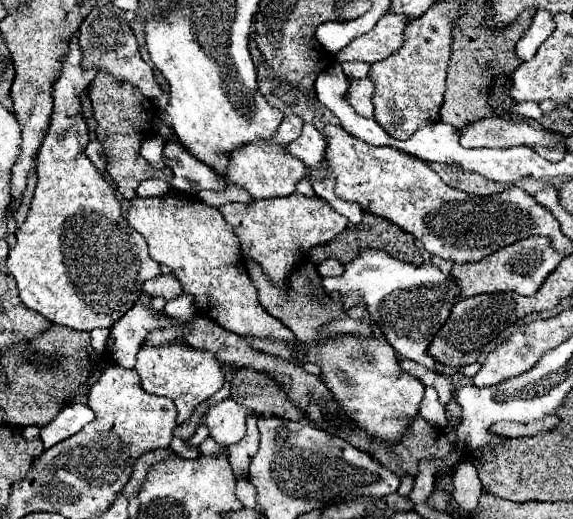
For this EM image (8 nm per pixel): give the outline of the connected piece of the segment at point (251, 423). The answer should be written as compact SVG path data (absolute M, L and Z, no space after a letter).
M248 418L248 420L246 420L246 426L248 426L246 436L244 436L238 444L234 444L234 446L228 448L228 450L230 450L230 458L228 458L228 460L230 460L230 464L232 464L232 470L234 470L234 476L236 476L236 478L246 478L250 460L252 460L252 456L258 452L260 432L258 432L258 428L256 428L256 422L258 422L258 418Z

